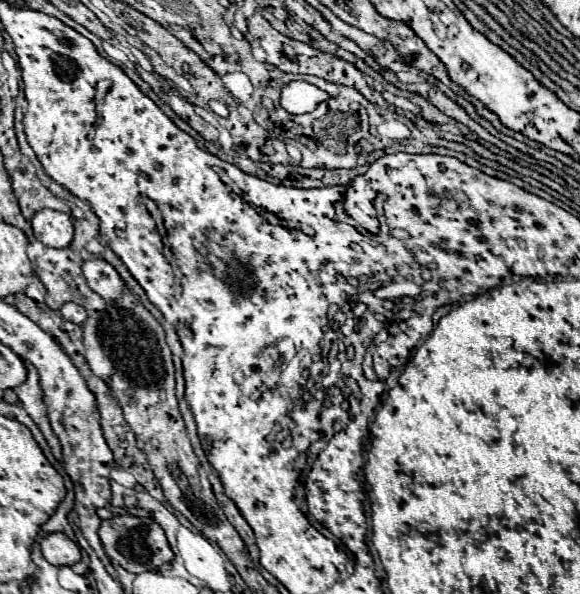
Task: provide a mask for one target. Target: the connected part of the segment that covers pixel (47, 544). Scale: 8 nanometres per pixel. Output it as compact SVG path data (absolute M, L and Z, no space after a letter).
M53 532L41 542L41 552L45 560L53 566L73 566L81 560L79 546L67 538L63 532Z

